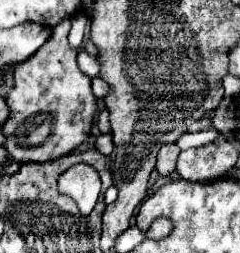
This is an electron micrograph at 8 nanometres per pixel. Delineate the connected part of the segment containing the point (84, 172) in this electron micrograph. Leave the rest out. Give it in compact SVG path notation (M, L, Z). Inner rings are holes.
M83 163L65 170L59 176L59 192L71 196L77 202L81 214L87 216L93 210L97 196L101 192L101 180L97 170Z

